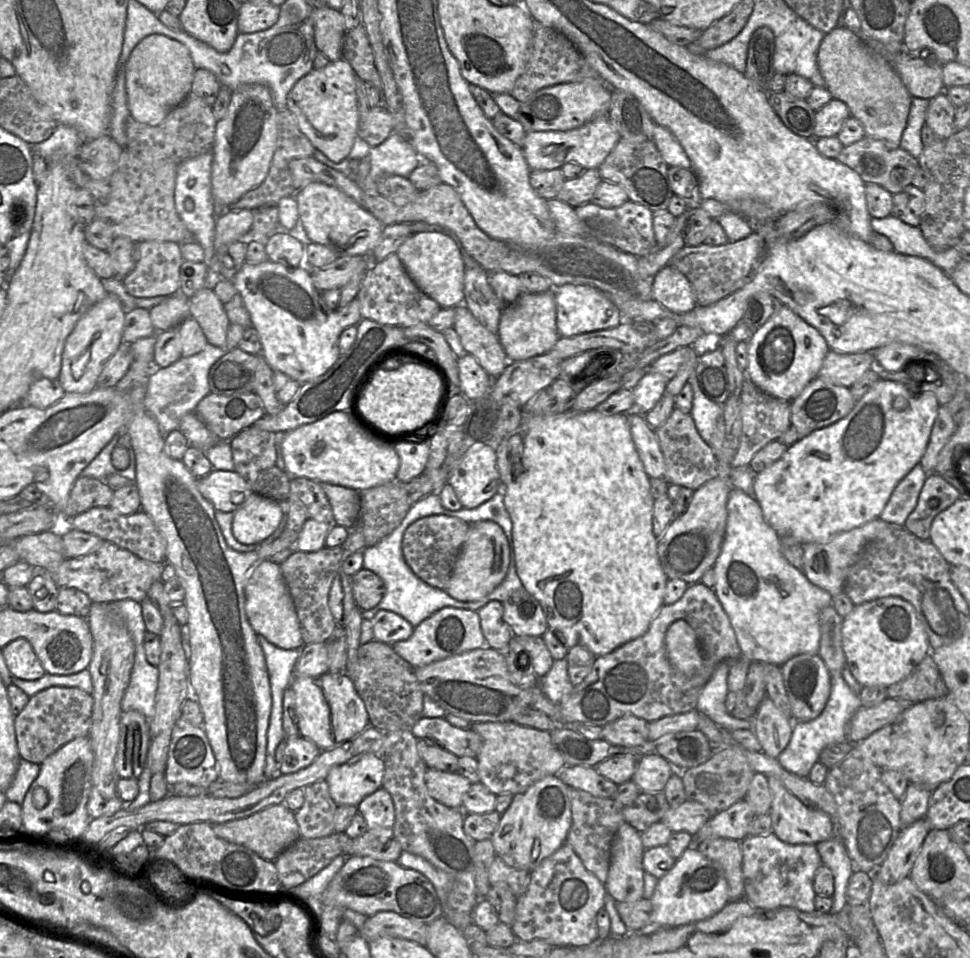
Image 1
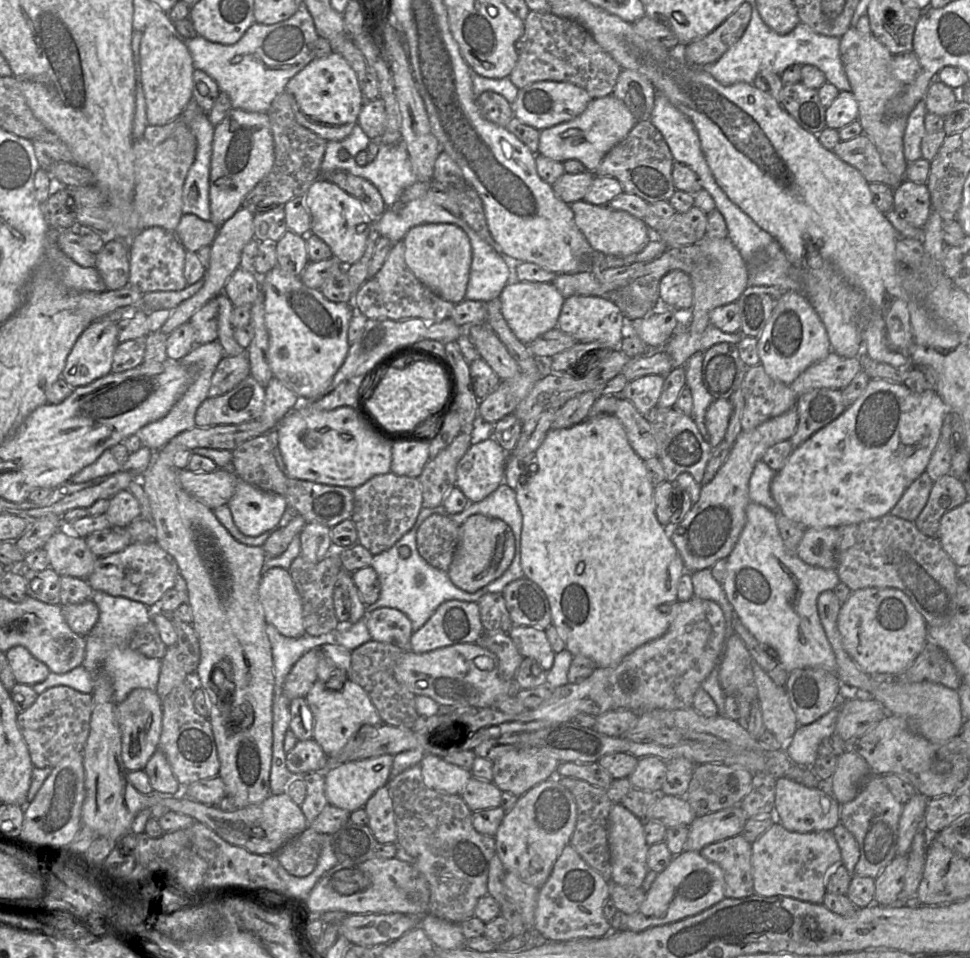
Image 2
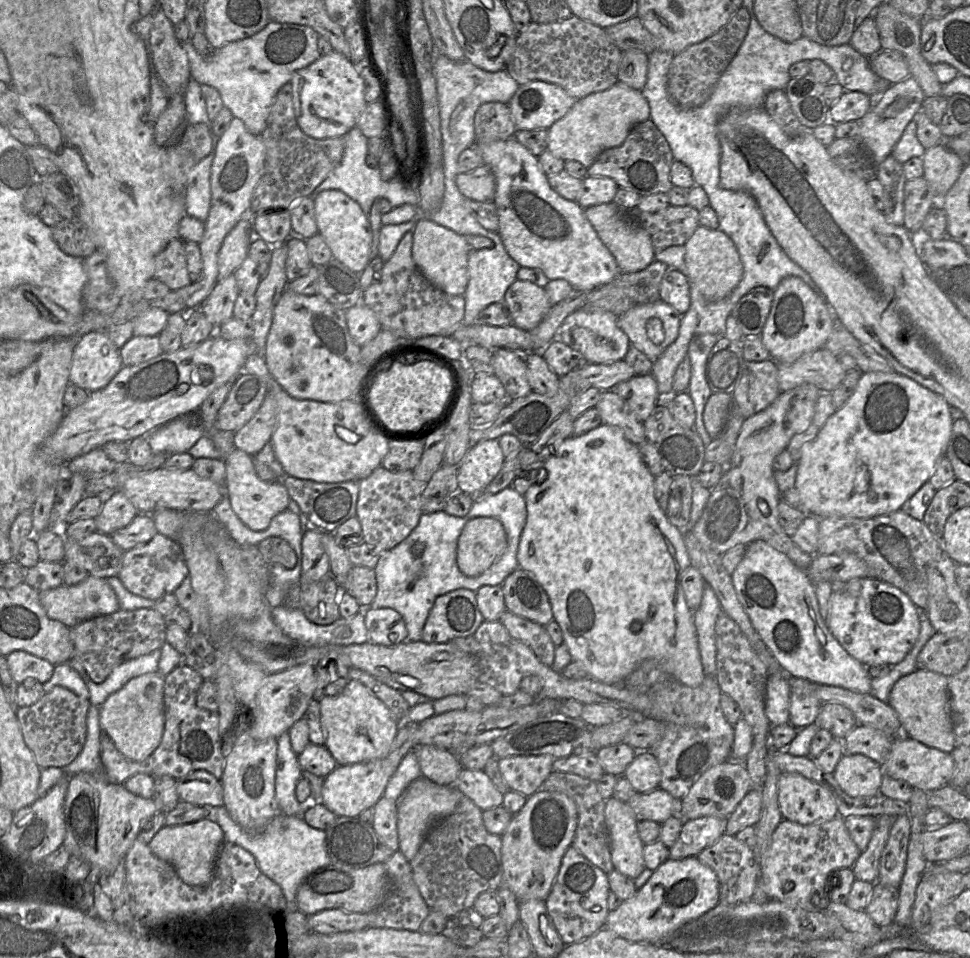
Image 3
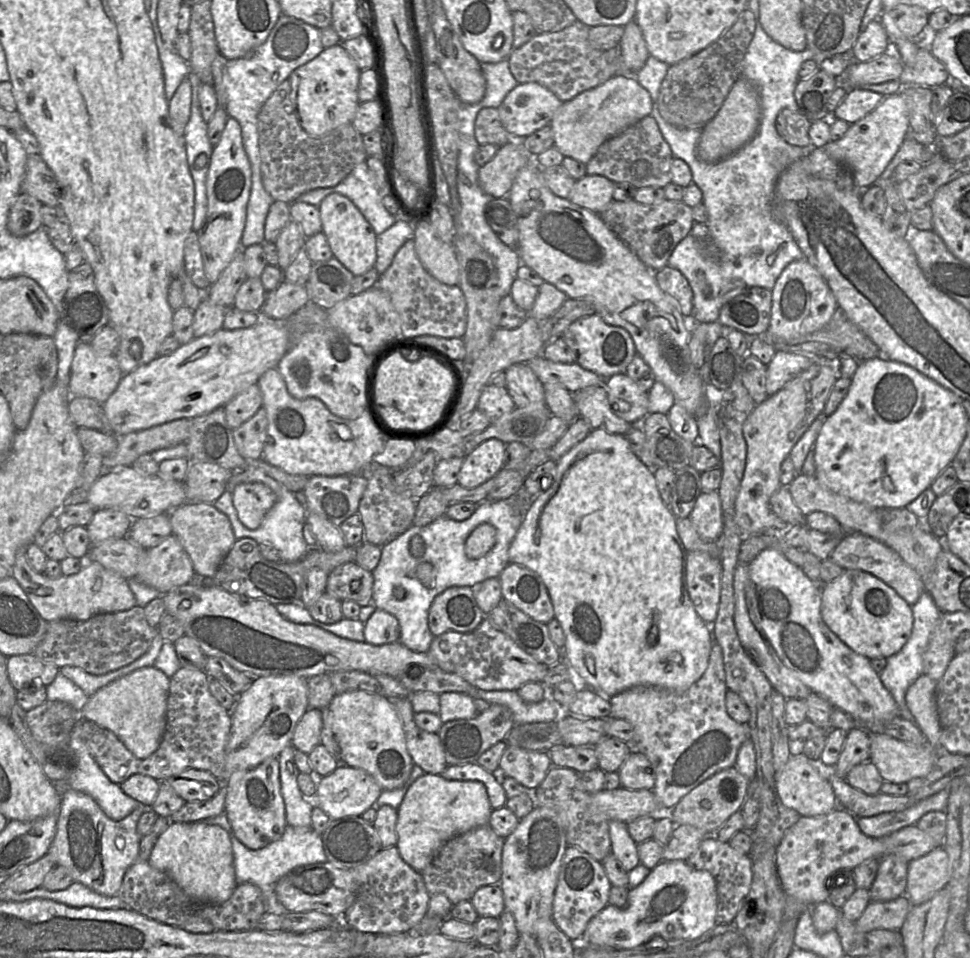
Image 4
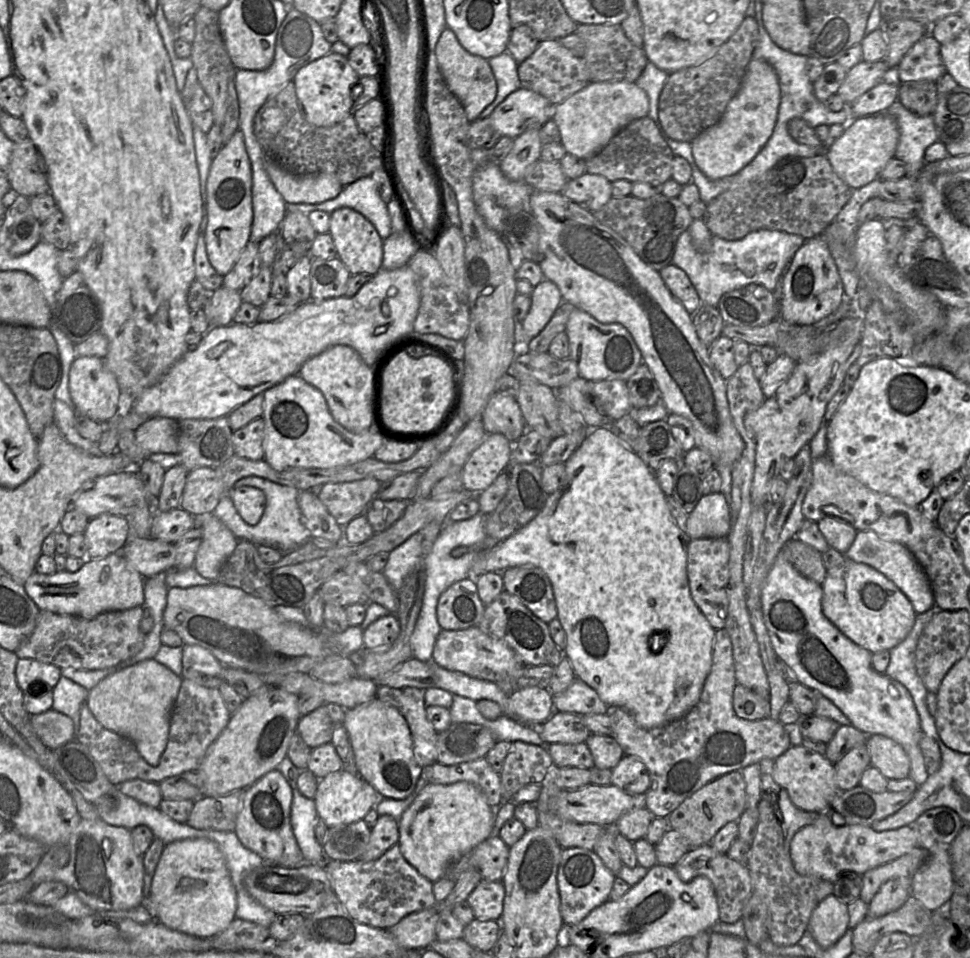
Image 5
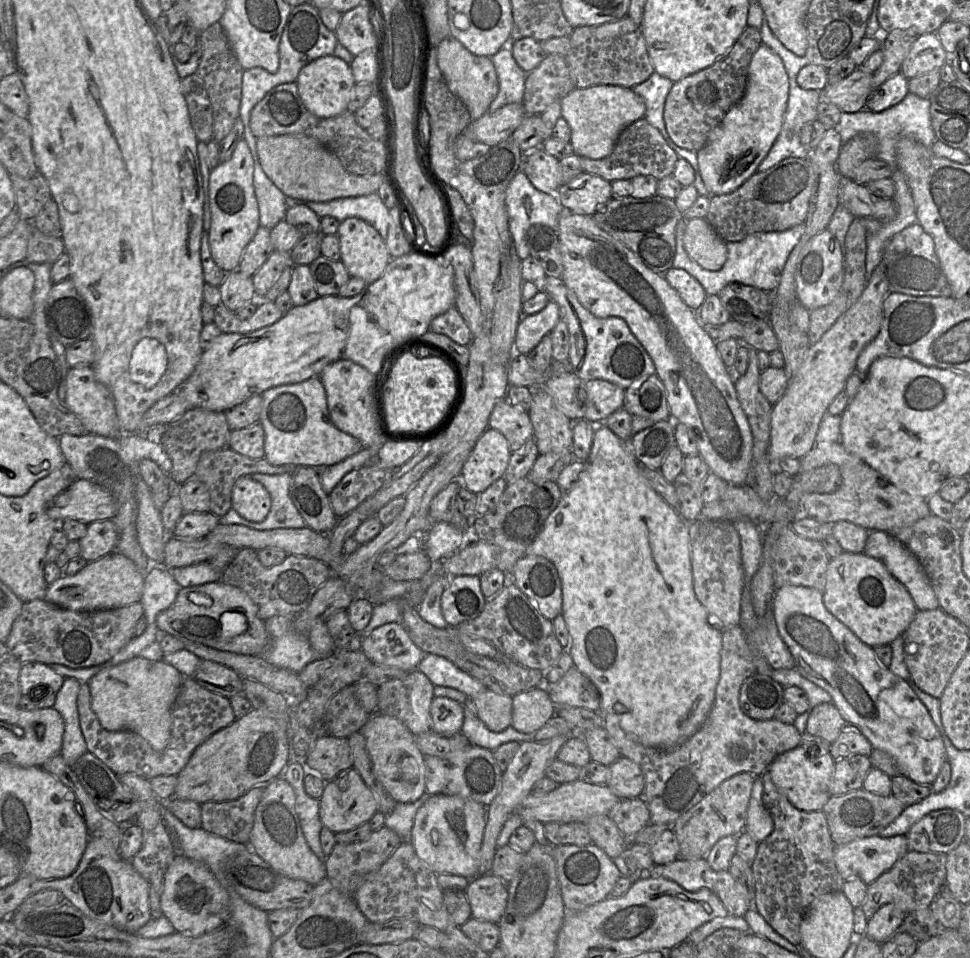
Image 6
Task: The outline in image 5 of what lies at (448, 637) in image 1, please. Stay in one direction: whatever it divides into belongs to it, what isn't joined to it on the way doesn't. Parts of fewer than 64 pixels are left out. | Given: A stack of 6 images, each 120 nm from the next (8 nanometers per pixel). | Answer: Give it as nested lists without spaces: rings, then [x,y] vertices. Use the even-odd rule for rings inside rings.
[[[468,577],[453,583],[440,595],[436,616],[442,630],[462,630],[477,626],[484,610],[475,578]]]

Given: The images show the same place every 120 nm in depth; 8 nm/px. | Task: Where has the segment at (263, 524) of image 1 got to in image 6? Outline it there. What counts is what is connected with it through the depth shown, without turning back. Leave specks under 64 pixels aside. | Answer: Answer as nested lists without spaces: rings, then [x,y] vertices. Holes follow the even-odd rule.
[[[249,475],[237,479],[232,489],[232,508],[252,522],[263,521],[271,508],[271,496],[263,484]]]

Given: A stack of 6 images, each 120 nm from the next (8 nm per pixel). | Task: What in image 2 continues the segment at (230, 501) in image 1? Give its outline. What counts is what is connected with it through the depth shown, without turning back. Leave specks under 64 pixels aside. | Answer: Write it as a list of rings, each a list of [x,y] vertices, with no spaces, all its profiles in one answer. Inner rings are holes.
[[[217,468],[213,472],[197,473],[178,470],[183,489],[211,510],[227,505],[235,492],[238,476],[231,468]]]

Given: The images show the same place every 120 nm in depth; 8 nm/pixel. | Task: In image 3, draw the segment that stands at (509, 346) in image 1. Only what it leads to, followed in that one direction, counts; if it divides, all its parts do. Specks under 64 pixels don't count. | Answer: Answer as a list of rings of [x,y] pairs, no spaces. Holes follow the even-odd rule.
[[[515,280],[507,289],[502,301],[510,315],[511,324],[530,332],[536,328],[551,308],[544,288],[529,281]]]

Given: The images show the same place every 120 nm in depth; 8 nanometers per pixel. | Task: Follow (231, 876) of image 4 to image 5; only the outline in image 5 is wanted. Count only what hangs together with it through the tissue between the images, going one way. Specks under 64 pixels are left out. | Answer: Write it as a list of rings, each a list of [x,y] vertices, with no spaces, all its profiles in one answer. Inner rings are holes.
[[[187,838],[166,844],[153,876],[150,894],[143,904],[154,919],[166,927],[201,938],[211,938],[225,930],[236,918],[237,891],[223,852],[208,838]]]

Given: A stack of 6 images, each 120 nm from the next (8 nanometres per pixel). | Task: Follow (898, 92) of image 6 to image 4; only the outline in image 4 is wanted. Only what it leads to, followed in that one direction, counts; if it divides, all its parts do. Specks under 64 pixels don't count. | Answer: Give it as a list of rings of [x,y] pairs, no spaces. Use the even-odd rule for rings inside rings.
[[[862,88],[850,89],[833,112],[837,119],[853,124],[873,111],[885,96]]]

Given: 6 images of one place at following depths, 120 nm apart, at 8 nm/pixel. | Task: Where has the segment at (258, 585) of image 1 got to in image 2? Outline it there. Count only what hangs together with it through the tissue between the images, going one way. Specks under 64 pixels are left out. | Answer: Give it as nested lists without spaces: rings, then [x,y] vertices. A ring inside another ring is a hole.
[[[273,567],[264,572],[258,594],[267,624],[272,624],[289,638],[298,638],[305,633],[301,599],[287,570]]]

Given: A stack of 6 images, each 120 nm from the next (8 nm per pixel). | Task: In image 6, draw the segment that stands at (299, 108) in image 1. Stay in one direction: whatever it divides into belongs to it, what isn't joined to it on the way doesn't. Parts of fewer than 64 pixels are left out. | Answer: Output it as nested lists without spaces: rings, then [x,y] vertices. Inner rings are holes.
[[[335,55],[319,57],[304,66],[295,83],[304,106],[320,118],[335,117],[345,112],[356,84],[350,64]]]

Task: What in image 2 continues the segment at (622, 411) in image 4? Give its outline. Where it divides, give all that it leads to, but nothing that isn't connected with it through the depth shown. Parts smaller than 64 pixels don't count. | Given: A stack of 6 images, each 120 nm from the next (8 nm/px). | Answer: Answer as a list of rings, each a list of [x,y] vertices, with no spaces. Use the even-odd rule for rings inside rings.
[[[648,375],[627,383],[622,398],[630,401],[642,416],[649,417],[657,408],[665,377]]]

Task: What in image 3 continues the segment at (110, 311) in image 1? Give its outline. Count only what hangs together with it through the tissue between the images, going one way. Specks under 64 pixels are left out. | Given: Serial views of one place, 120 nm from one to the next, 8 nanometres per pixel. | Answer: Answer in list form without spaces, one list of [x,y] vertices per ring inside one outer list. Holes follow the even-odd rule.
[[[104,330],[88,332],[75,340],[70,384],[92,393],[106,387],[122,368],[119,349]]]

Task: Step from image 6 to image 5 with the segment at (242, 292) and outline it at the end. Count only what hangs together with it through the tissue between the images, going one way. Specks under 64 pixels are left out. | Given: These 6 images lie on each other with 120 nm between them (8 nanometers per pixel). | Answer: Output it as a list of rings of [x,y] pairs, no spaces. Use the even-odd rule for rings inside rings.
[[[221,286],[210,293],[203,310],[211,326],[226,326],[233,322],[233,317],[242,304],[240,291]]]

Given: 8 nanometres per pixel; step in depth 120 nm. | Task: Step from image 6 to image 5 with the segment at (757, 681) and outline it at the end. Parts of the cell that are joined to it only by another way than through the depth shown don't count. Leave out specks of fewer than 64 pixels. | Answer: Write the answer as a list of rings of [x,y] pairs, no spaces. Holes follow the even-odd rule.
[[[741,684],[733,692],[733,708],[742,719],[756,721],[770,716],[770,700],[767,700]]]

